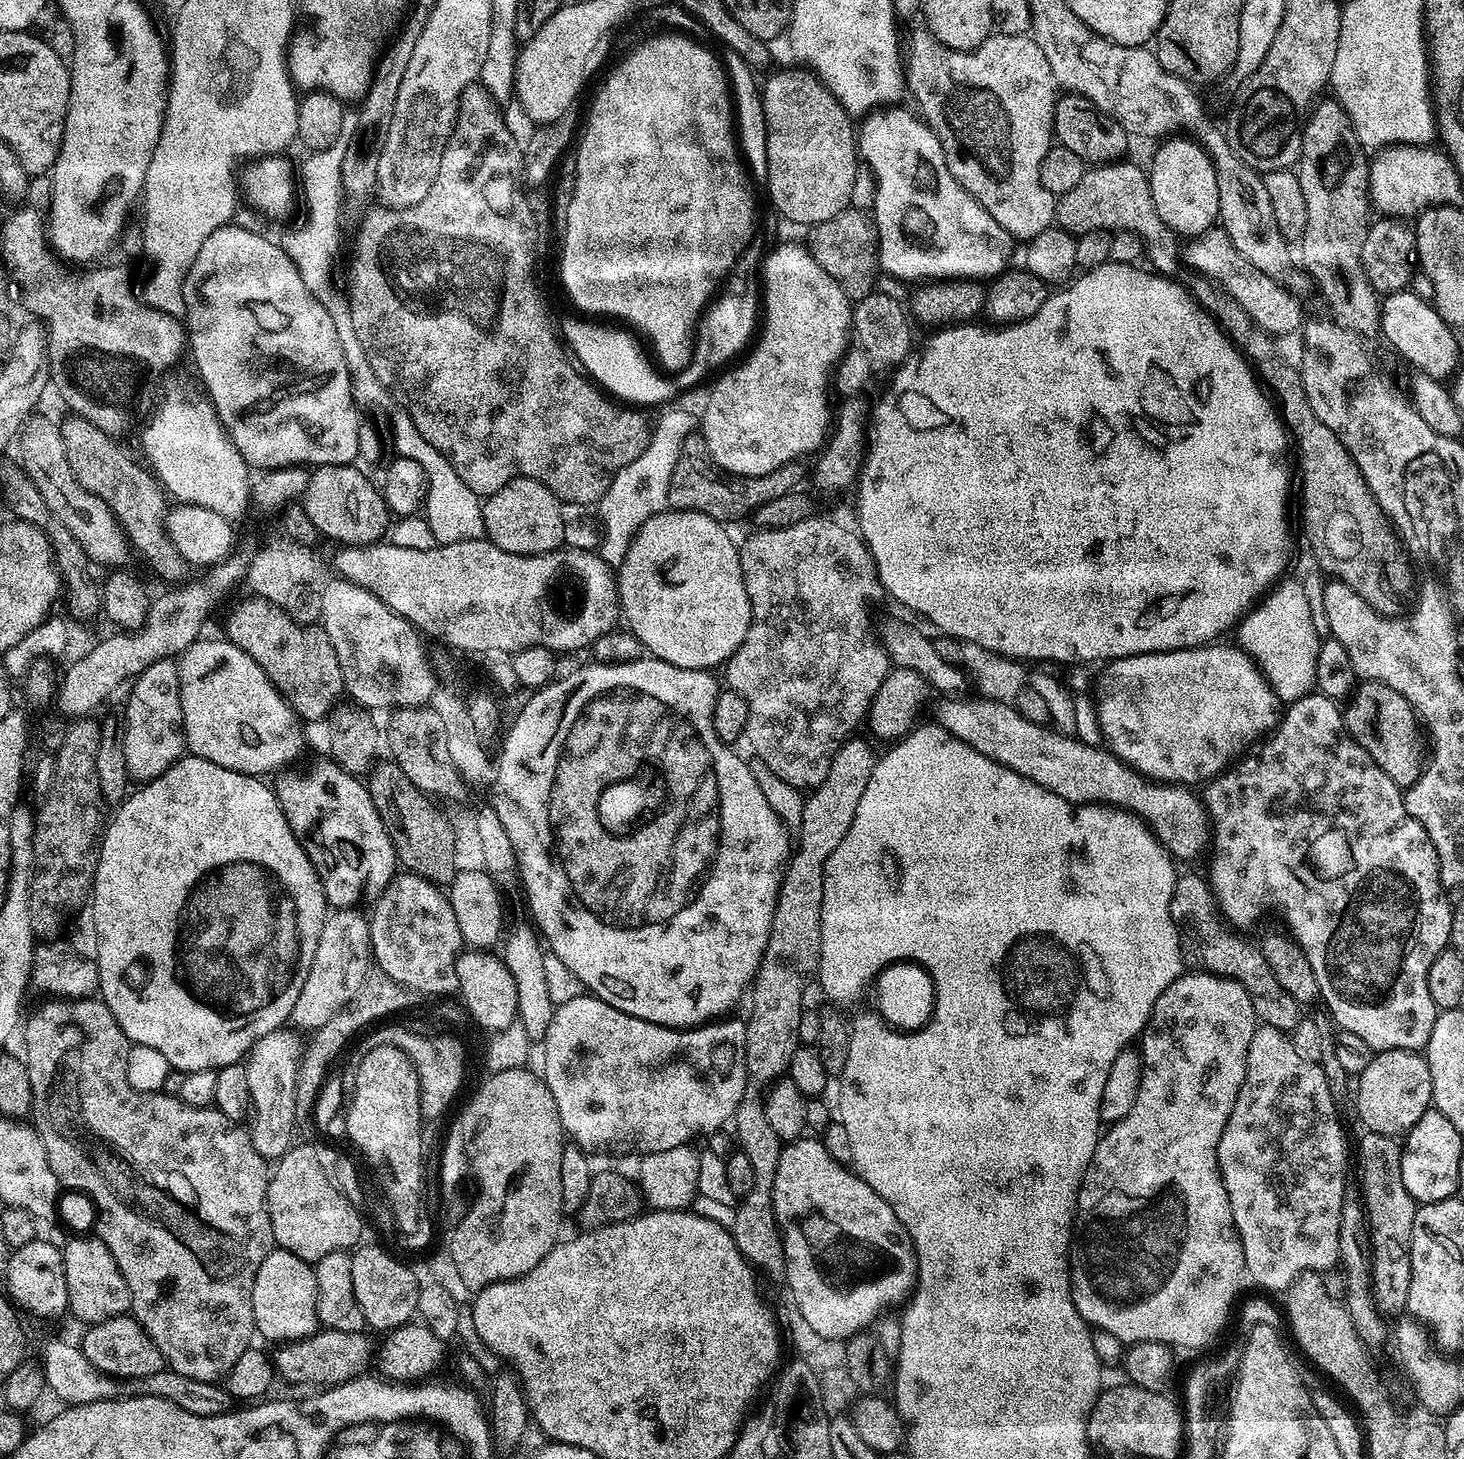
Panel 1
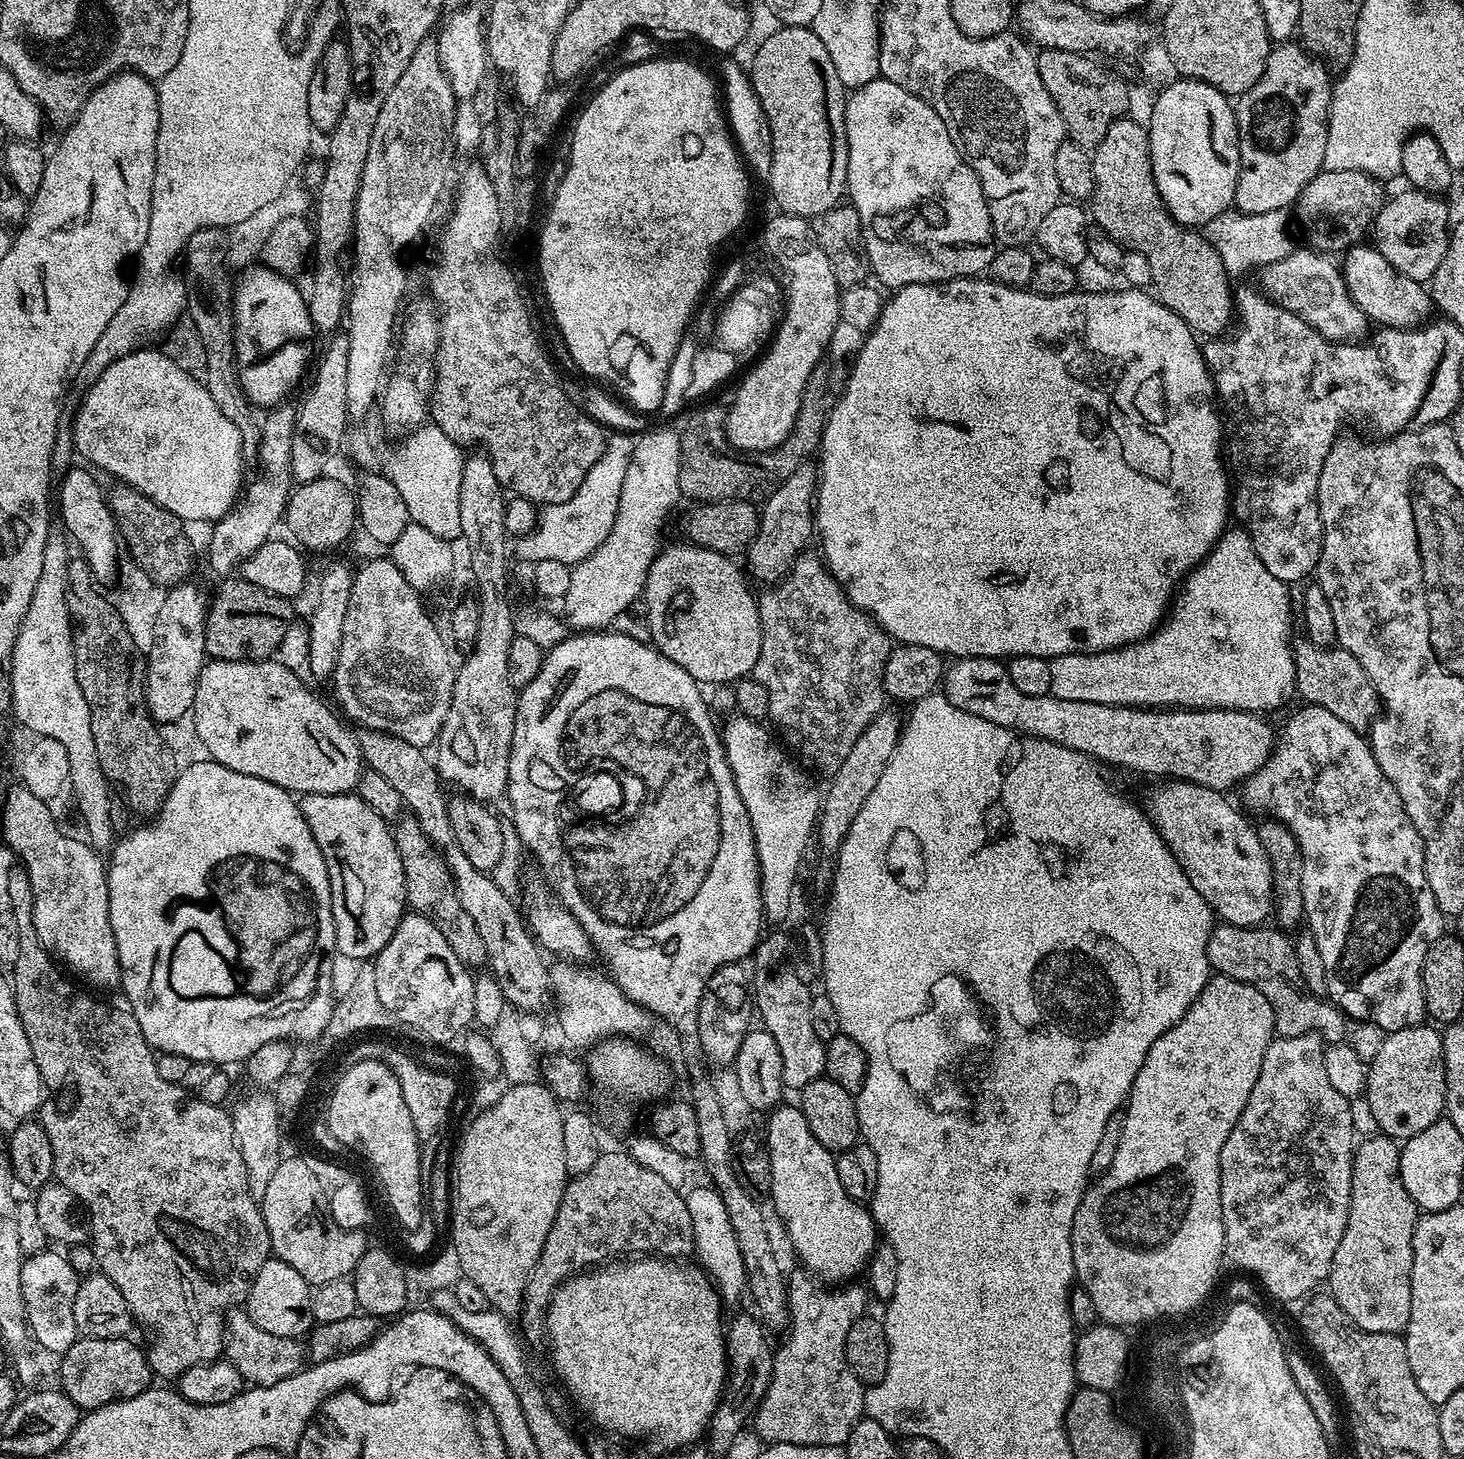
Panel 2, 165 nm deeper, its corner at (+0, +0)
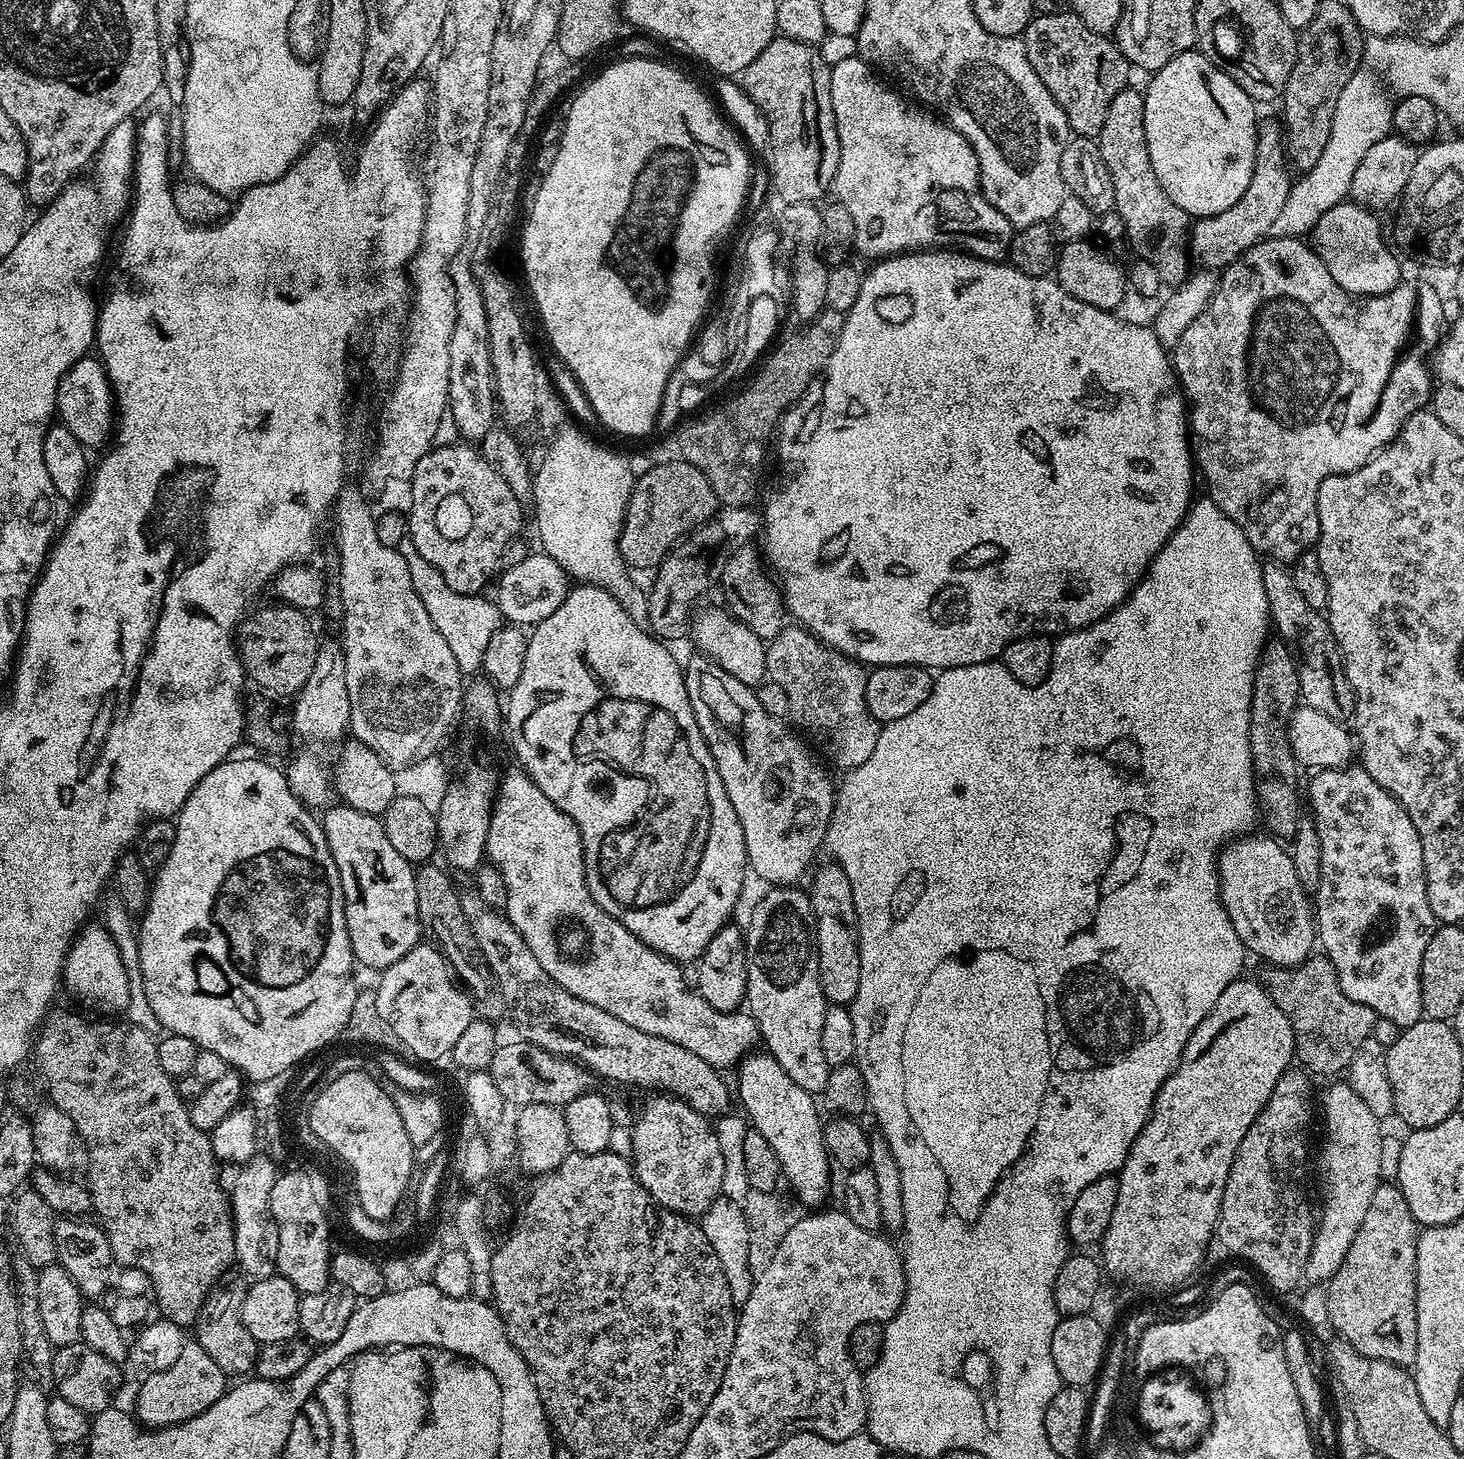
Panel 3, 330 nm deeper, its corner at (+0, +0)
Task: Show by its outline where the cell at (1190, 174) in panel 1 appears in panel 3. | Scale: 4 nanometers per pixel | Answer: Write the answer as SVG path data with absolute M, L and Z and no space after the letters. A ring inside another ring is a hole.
M1200 50L1170 58L1149 80L1148 88L1143 89L1146 146L1162 190L1190 218L1230 210L1246 194L1250 174L1254 174L1257 105Z

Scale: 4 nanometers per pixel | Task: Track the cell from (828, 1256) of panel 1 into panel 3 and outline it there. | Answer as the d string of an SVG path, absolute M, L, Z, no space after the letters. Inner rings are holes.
M756 1050L751 1054L744 1057L743 1060L740 1061L738 1065L738 1073L740 1072L740 1092L738 1088L738 1100L744 1103L744 1108L748 1111L748 1116L752 1119L751 1127L758 1134L762 1134L762 1138L766 1138L766 1142L770 1142L770 1147L773 1148L774 1154L778 1154L778 1162L780 1163L780 1175L786 1181L788 1180L788 1184L792 1187L792 1192L797 1196L798 1199L801 1200L804 1204L816 1204L812 1206L820 1206L820 1204L824 1200L824 1191L828 1188L828 1164L830 1165L830 1157L828 1154L828 1148L824 1144L824 1124L822 1123L822 1119L820 1120L820 1112L816 1109L816 1104L814 1101L813 1093L807 1092L806 1090L802 1090L802 1086L798 1086L793 1082L793 1080L788 1077L786 1074L786 1070L782 1070L782 1066L778 1066L778 1062L774 1059L773 1056L769 1056L767 1051L764 1050Z

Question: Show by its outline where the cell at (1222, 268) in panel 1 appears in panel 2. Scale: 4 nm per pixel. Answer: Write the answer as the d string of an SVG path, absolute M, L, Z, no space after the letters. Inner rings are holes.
M1307 246L1297 247L1286 258L1270 262L1259 269L1259 287L1274 304L1298 314L1328 340L1359 342L1369 335L1370 321L1365 312L1352 301L1344 281L1341 265L1335 259Z

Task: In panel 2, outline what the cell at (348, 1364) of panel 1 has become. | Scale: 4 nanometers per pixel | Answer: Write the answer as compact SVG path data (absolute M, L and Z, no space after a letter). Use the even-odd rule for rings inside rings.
M232 1310L226 1317L223 1355L242 1374L245 1385L265 1388L274 1386L274 1382L282 1382L299 1372L306 1364L306 1348L299 1339L291 1336L270 1334L254 1326L247 1311Z

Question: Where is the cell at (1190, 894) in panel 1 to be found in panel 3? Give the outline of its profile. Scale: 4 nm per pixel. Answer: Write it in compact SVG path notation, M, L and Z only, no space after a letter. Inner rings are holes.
M1313 954L1294 968L1273 967L1269 972L1266 987L1270 998L1274 998L1274 1006L1286 1014L1294 1030L1295 1059L1317 1077L1343 1073L1351 1066L1358 1046L1370 1039L1378 1019L1376 1012L1342 994L1338 974L1323 954Z

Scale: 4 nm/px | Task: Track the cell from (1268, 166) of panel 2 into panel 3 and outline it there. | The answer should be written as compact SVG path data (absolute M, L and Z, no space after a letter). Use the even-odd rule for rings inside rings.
M1279 123L1259 125L1256 134L1256 161L1254 174L1250 174L1250 186L1246 186L1246 194L1230 206L1230 210L1222 210L1222 214L1214 214L1197 219L1190 228L1190 252L1197 265L1208 270L1223 270L1233 264L1240 255L1259 244L1275 229L1278 214L1282 214L1282 206L1286 206L1286 198L1294 183L1294 172L1290 167L1288 150L1284 139L1284 130Z

